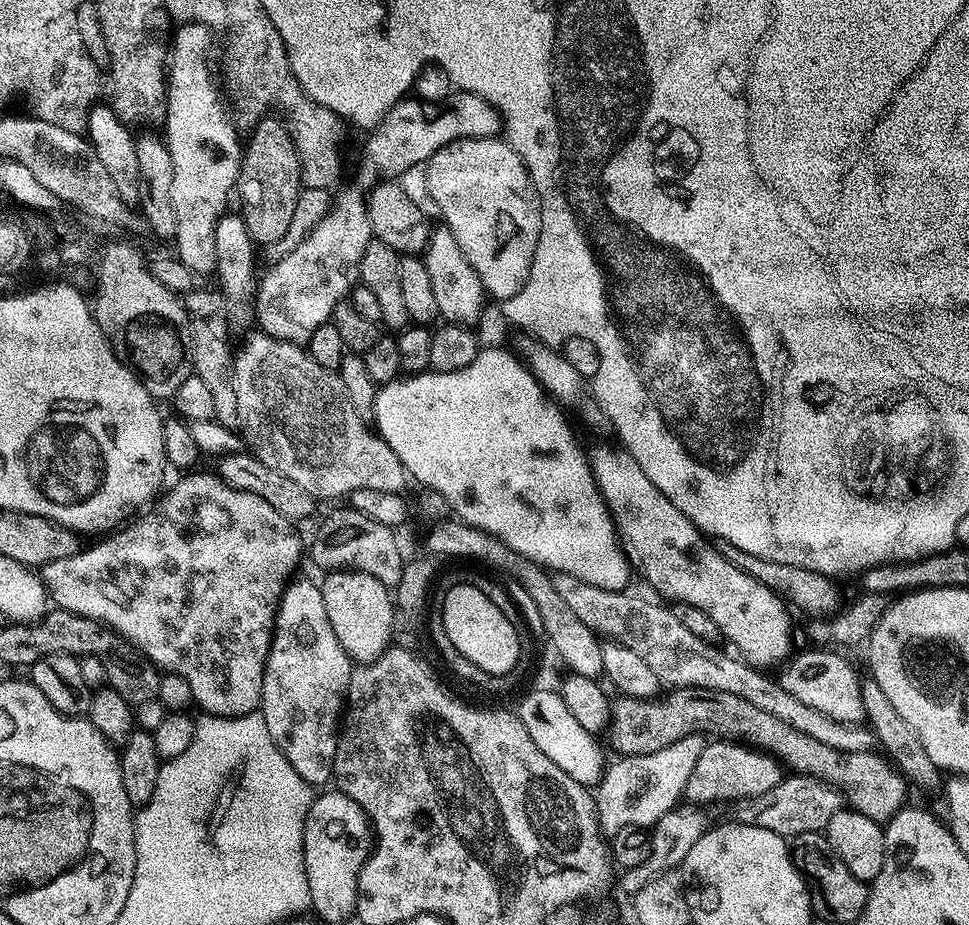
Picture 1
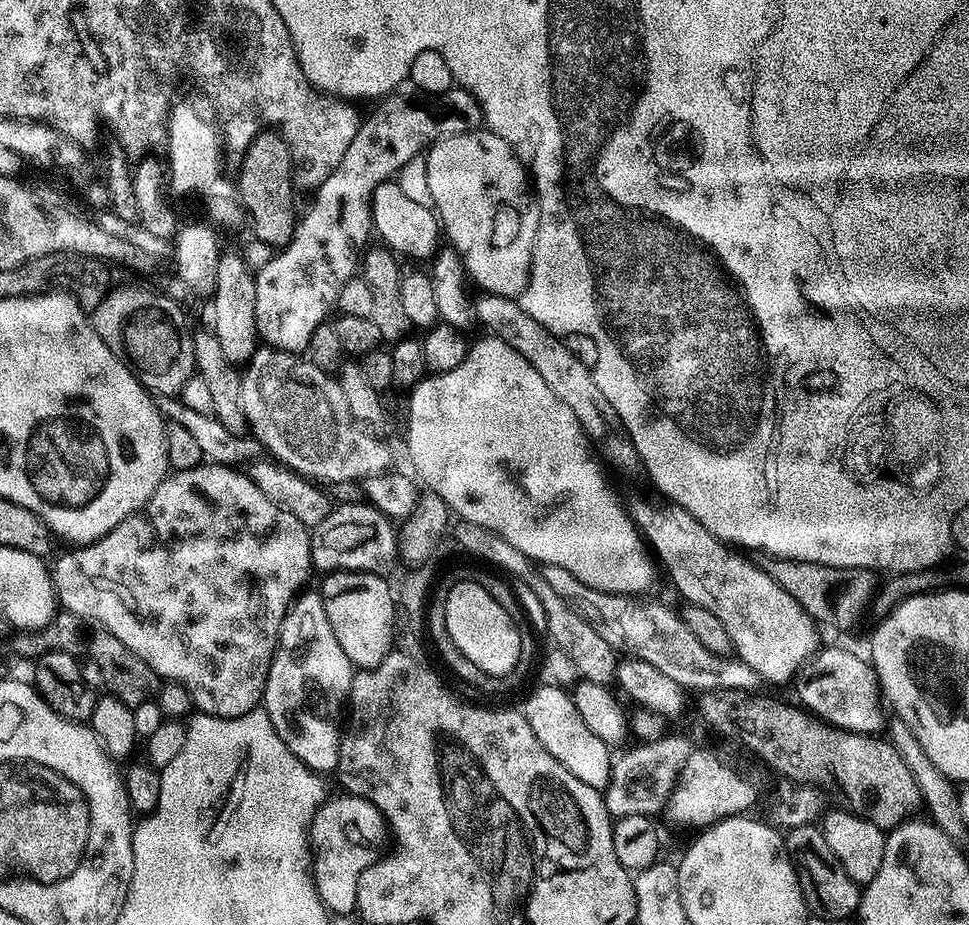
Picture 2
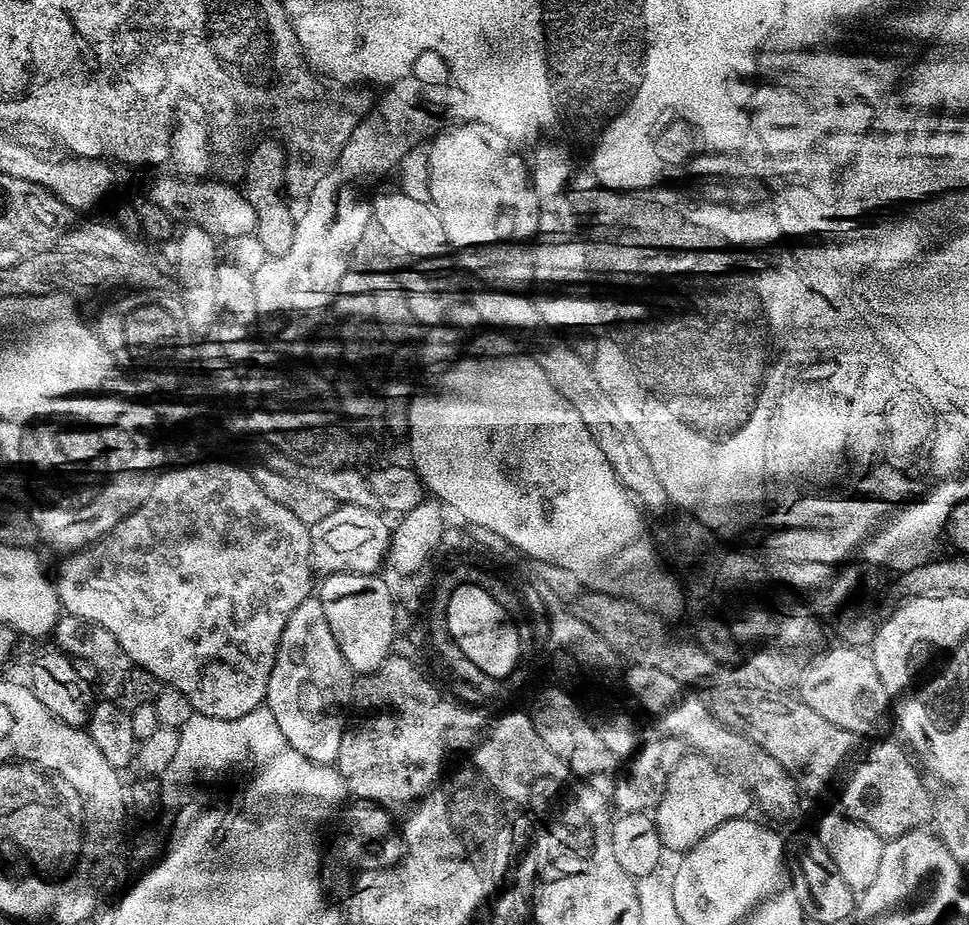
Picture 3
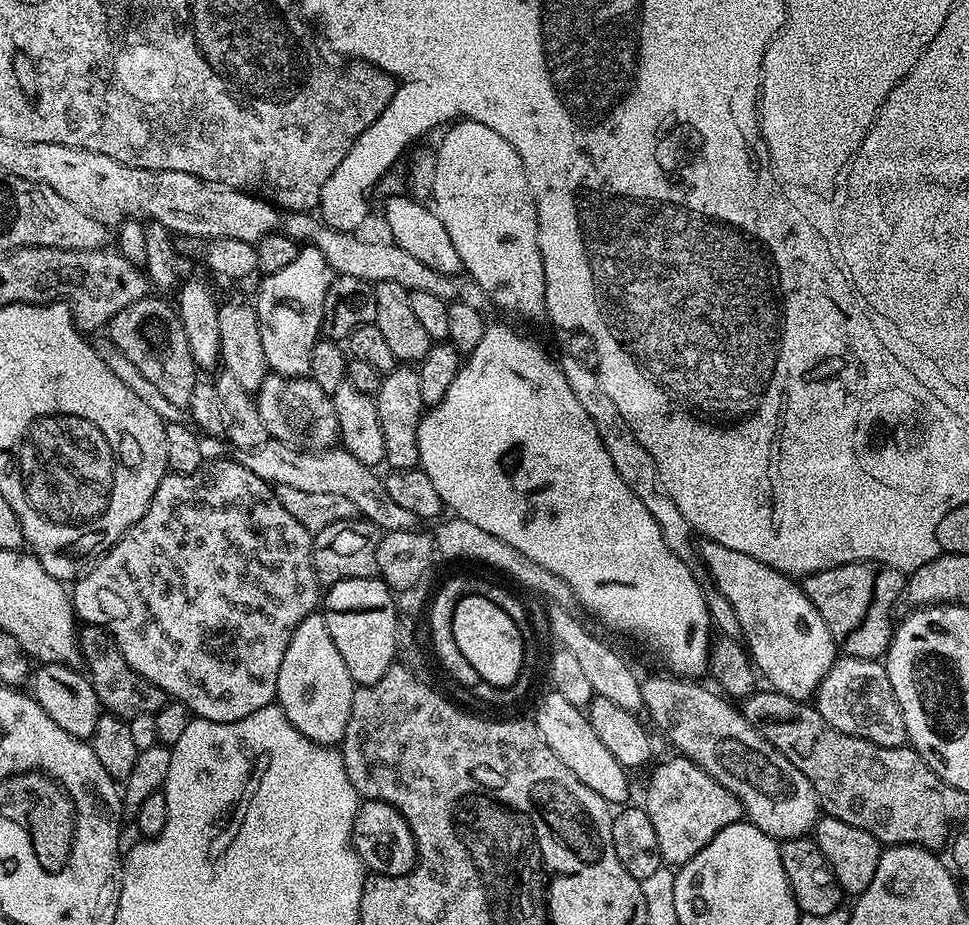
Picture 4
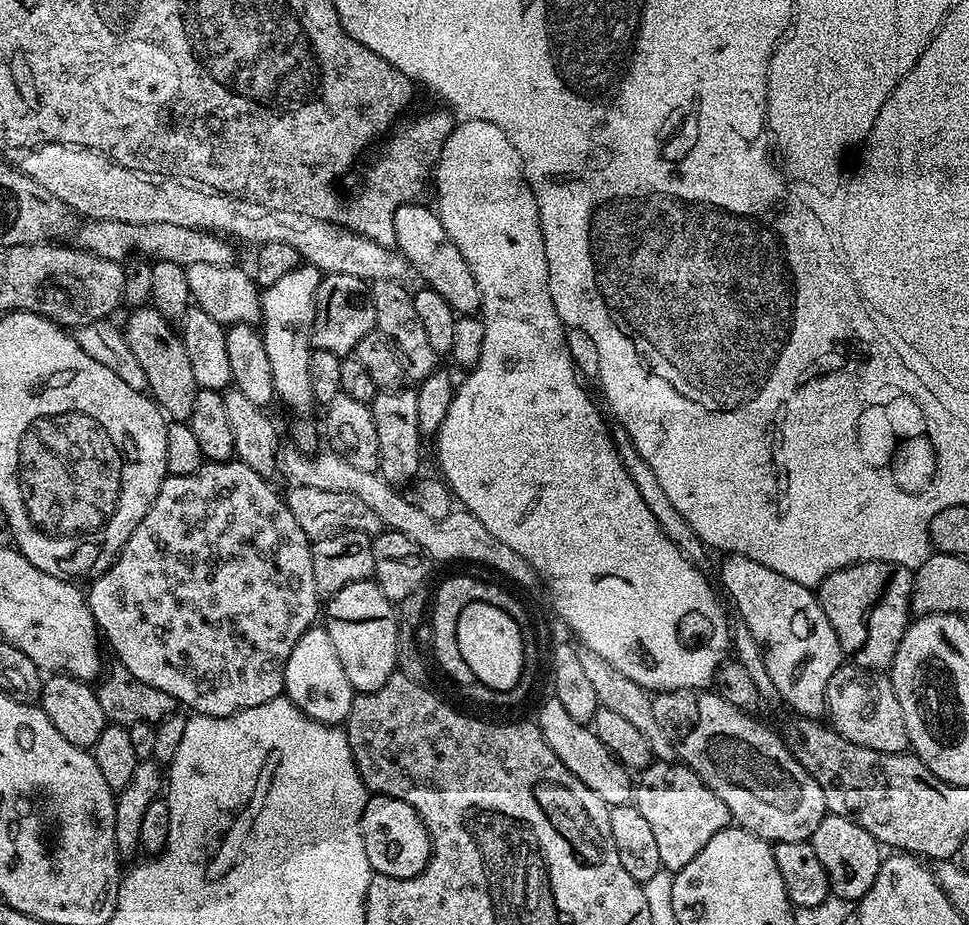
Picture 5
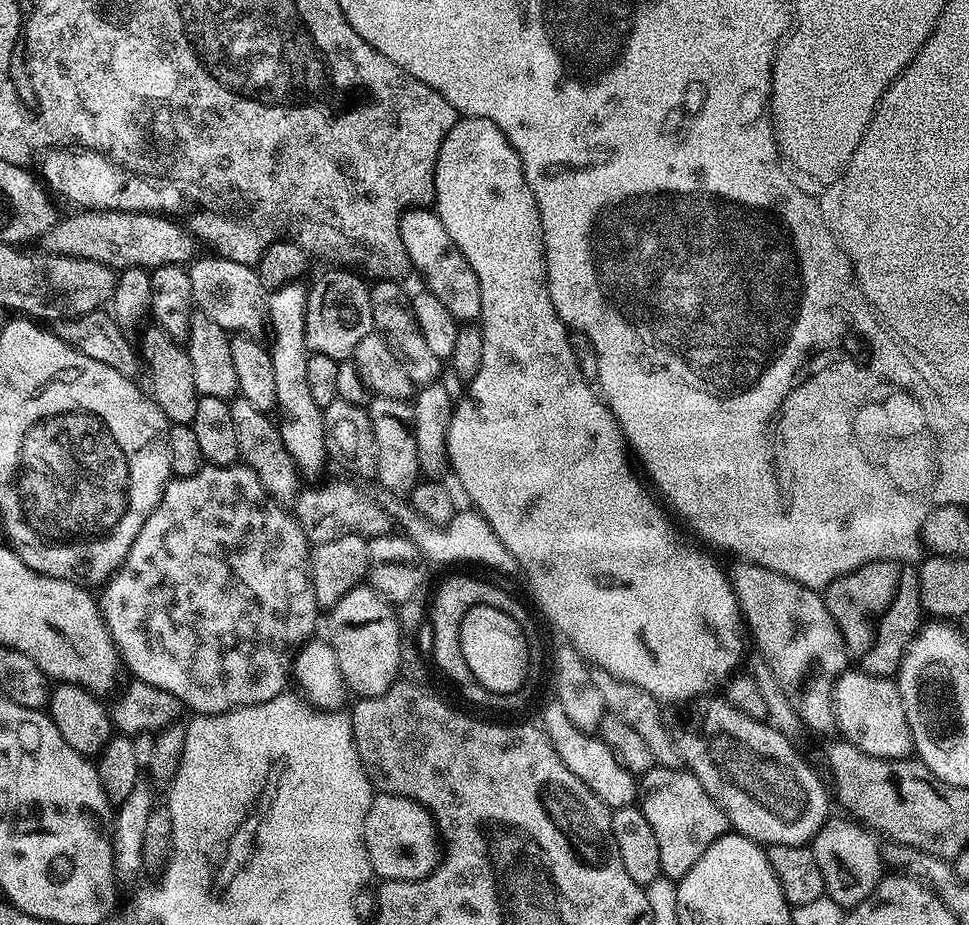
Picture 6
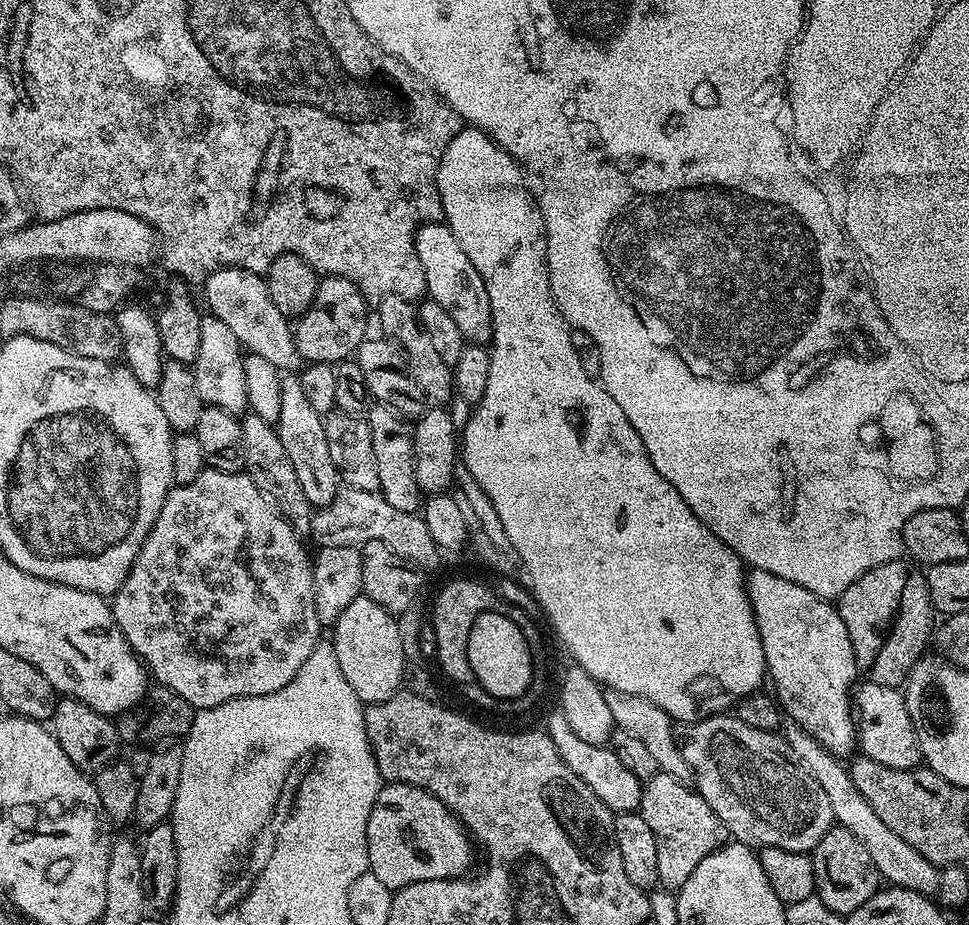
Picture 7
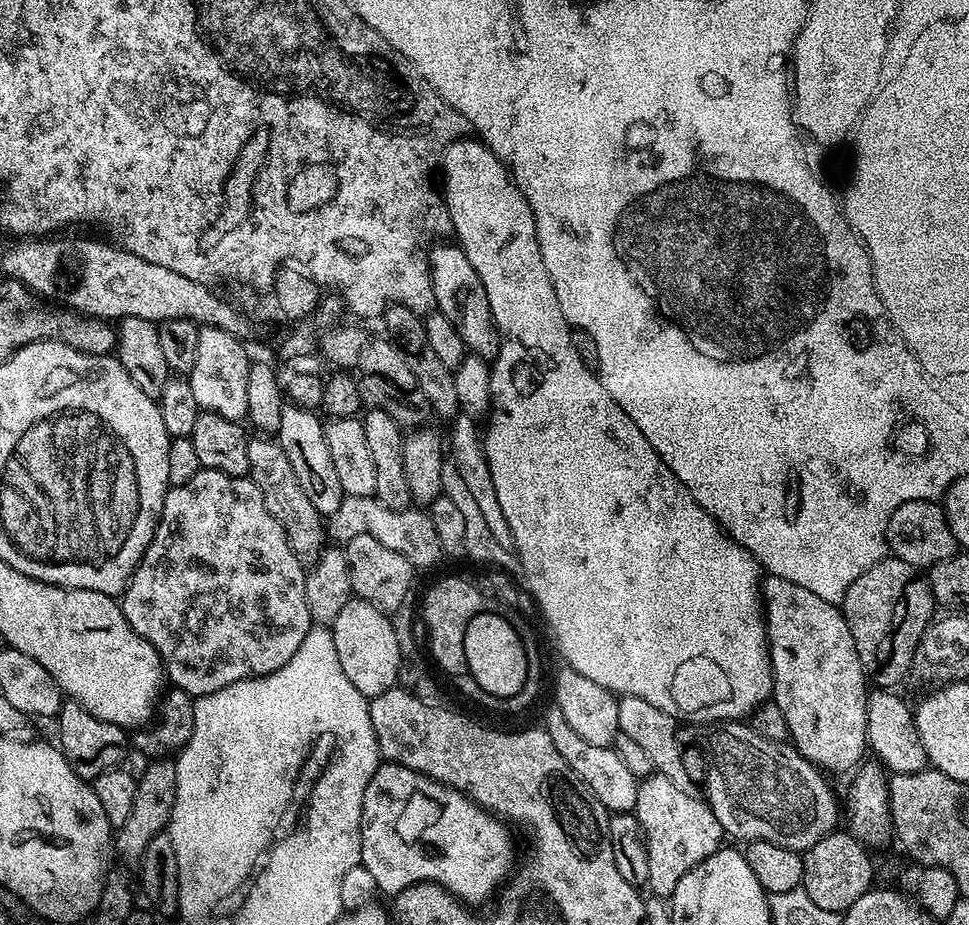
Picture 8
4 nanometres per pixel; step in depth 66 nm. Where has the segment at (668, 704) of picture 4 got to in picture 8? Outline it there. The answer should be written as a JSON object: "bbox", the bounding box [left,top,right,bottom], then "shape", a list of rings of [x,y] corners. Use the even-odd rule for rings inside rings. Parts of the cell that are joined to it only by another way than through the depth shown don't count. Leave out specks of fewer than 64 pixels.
{"bbox":[706,722,837,854],"shape":[[[720,722],[712,730],[708,736],[706,803],[729,837],[737,836],[743,842],[774,842],[774,846],[786,846],[803,854],[837,827],[836,800],[827,782],[820,777],[821,769],[801,756],[795,747],[770,742],[744,722]]]}

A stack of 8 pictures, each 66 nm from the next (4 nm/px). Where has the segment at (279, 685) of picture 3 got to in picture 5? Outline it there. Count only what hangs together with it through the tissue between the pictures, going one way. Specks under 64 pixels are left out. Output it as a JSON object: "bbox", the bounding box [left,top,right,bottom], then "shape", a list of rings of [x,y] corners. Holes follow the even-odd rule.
{"bbox":[284,627,354,726],"shape":[[[327,627],[308,628],[306,634],[298,638],[294,650],[290,650],[290,658],[284,667],[284,692],[311,720],[333,726],[347,721],[354,690],[346,678],[346,670],[342,670],[342,662],[338,662],[338,650],[334,650],[334,642],[330,642]]]}

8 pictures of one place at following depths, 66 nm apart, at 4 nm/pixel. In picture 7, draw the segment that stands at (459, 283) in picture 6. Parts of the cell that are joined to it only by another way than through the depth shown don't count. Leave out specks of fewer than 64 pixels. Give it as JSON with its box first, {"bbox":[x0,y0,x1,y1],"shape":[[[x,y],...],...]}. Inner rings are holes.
{"bbox":[416,223,492,346],"shape":[[[447,223],[422,224],[416,231],[416,253],[422,262],[422,270],[426,274],[427,295],[462,330],[468,344],[481,346],[491,345],[492,315],[490,314],[490,294],[486,294],[486,282],[482,282],[482,274],[474,270],[474,262],[466,258],[466,250],[458,246],[458,238],[448,228]]]}

